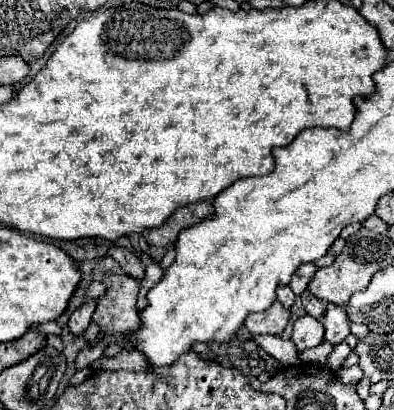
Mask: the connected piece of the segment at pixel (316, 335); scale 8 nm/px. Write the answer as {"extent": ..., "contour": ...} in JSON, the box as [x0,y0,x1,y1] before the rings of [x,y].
{"extent":[292,314,324,352],"contour":[[[304,314],[302,318],[298,318],[294,322],[292,342],[296,344],[296,348],[300,352],[318,346],[322,342],[322,338],[324,338],[324,326],[322,326],[322,322],[318,318],[314,318],[310,314]]]}

